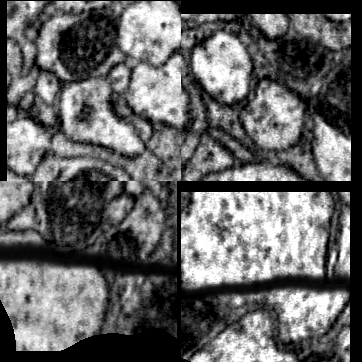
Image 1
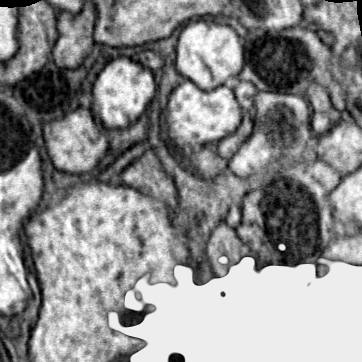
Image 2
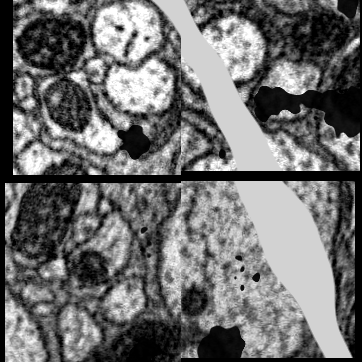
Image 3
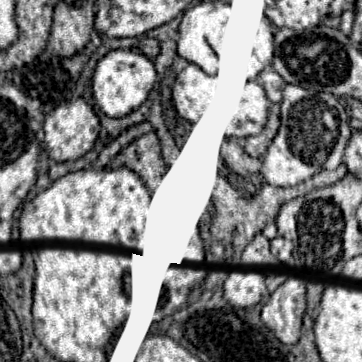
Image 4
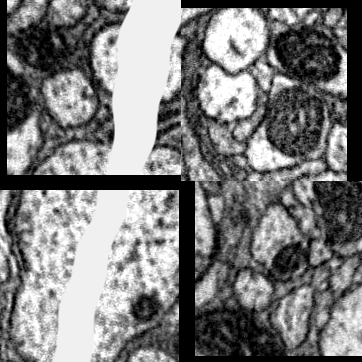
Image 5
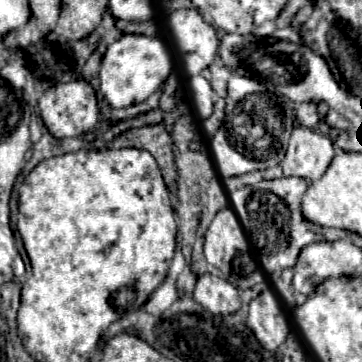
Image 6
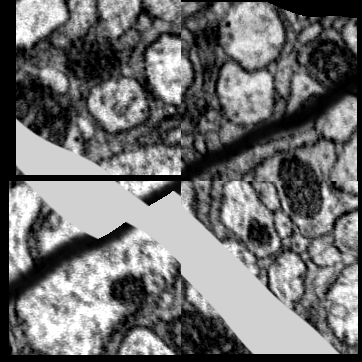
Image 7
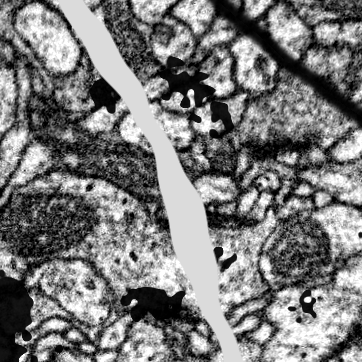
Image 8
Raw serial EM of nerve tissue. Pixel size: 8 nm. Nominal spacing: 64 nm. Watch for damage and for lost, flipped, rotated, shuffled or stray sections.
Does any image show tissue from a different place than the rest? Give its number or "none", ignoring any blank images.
8

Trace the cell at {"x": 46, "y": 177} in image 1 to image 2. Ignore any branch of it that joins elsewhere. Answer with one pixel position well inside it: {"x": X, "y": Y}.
{"x": 294, "y": 209}

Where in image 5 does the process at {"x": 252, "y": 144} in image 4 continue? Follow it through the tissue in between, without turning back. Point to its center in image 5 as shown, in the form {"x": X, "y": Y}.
{"x": 244, "y": 130}

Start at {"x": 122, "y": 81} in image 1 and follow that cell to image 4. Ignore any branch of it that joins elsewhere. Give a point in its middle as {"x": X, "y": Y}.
{"x": 274, "y": 85}

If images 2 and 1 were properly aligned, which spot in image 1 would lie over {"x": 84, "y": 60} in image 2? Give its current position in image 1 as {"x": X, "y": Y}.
{"x": 258, "y": 31}

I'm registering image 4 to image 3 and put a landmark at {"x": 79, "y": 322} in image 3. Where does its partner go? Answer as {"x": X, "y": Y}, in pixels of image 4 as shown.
{"x": 280, "y": 298}

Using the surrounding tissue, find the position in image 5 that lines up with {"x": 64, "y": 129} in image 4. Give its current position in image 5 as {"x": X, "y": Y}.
{"x": 64, "y": 96}

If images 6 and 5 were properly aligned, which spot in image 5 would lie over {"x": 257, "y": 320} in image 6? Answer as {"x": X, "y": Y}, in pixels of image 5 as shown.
{"x": 283, "y": 317}

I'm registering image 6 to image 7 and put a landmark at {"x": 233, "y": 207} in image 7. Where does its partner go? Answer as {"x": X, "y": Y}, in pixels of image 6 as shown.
{"x": 216, "y": 244}

